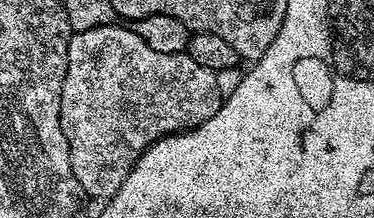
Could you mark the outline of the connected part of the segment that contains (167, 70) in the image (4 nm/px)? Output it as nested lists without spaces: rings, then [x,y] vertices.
[[[112,23],[108,26],[93,28],[92,30],[74,32],[71,35],[68,42],[68,66],[66,67],[66,77],[64,78],[62,97],[60,98],[60,126],[64,130],[64,138],[68,142],[72,174],[76,174],[76,182],[79,189],[85,195],[87,192],[88,195],[95,196],[98,202],[109,200],[110,197],[116,194],[116,190],[120,190],[120,186],[124,186],[124,178],[128,178],[128,174],[136,166],[138,159],[156,141],[163,140],[166,136],[177,136],[181,133],[189,132],[190,129],[208,122],[208,118],[212,118],[216,114],[216,110],[220,110],[224,99],[224,92],[218,89],[219,73],[192,62],[192,58],[187,56],[185,52],[180,54],[160,54],[160,50],[152,50],[152,46],[148,46],[148,42],[144,42],[144,38],[137,36],[130,27],[118,27],[117,23]]]

